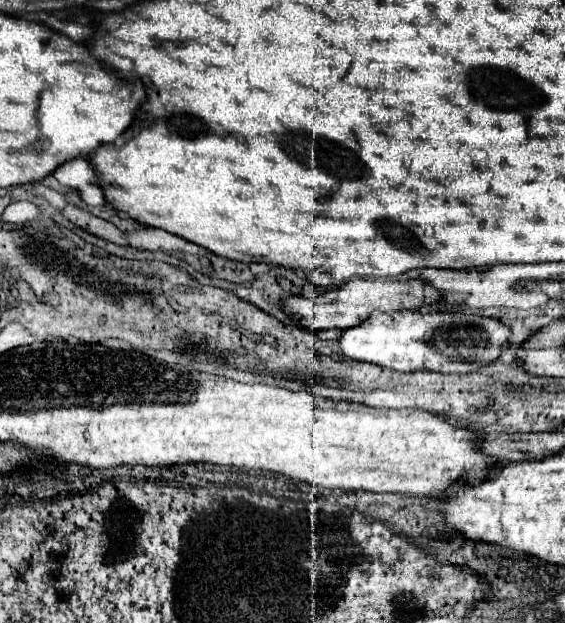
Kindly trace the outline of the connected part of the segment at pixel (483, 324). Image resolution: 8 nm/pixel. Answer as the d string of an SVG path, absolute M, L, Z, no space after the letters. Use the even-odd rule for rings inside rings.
M420 311L372 313L362 325L346 329L338 347L348 359L382 365L400 373L432 369L438 373L470 373L490 365L508 345L510 329L496 319L456 311L456 317L426 317Z

